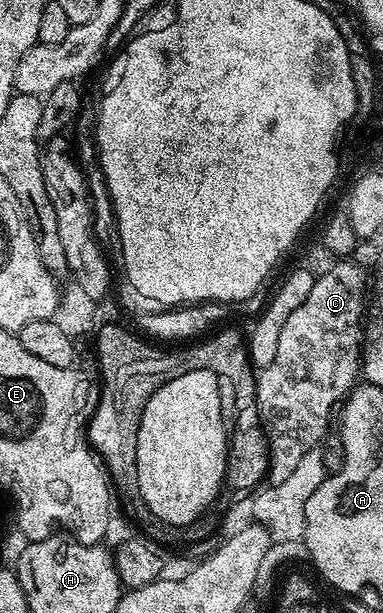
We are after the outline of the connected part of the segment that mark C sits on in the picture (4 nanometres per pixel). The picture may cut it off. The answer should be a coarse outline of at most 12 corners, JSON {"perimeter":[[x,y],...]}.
{"perimeter":[[341,258],[256,373],[269,484],[358,383],[366,269]]}

